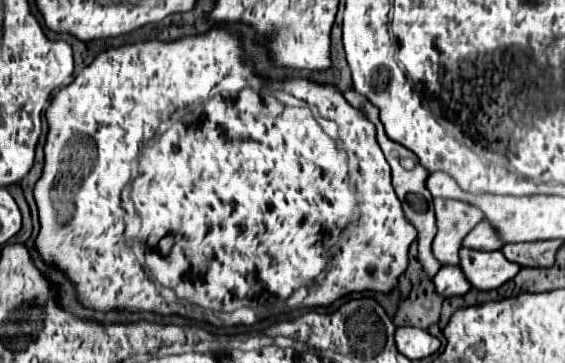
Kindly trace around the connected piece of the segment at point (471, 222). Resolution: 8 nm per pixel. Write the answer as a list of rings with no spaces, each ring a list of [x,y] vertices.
[[[434,198],[436,206],[436,220],[438,220],[438,234],[432,244],[434,256],[446,264],[458,264],[458,252],[462,248],[462,240],[468,232],[484,220],[484,212],[472,204],[464,204],[460,200],[446,200]]]

